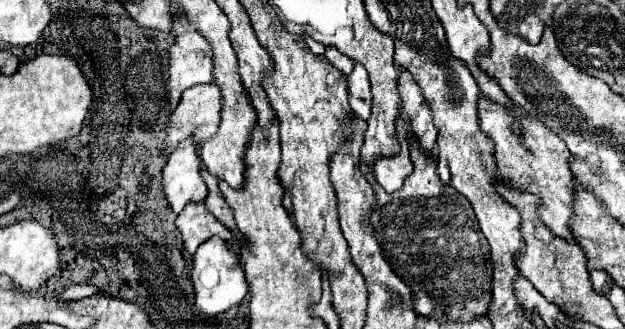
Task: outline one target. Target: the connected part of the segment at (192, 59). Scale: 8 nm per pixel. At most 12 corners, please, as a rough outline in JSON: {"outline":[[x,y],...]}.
{"outline":[[193,30],[169,48],[171,112],[181,94],[213,80],[209,42]]}

